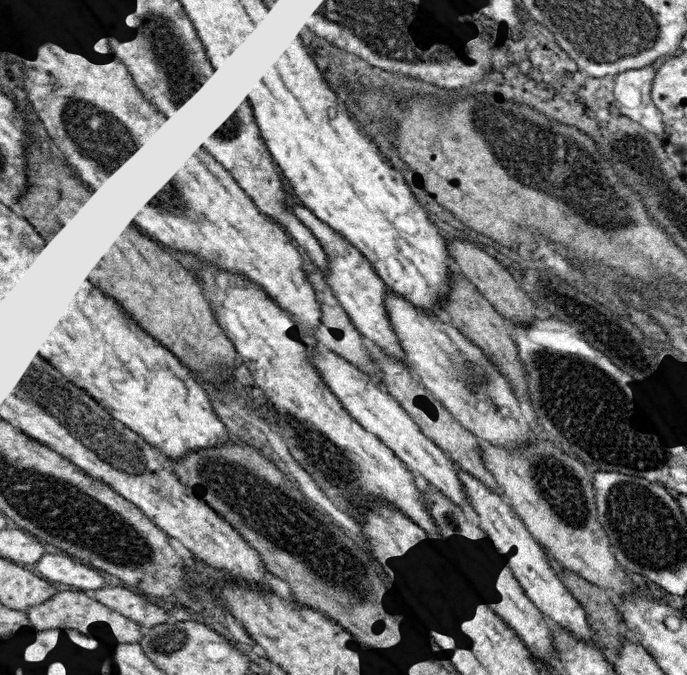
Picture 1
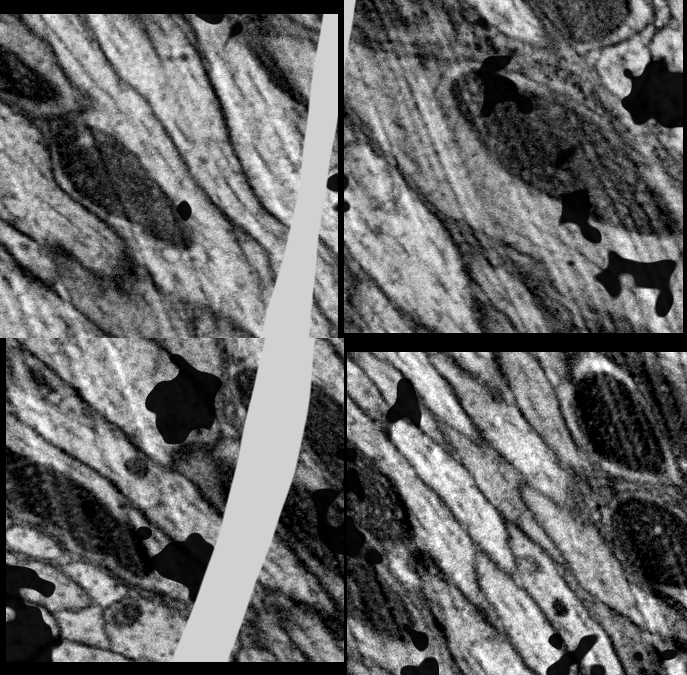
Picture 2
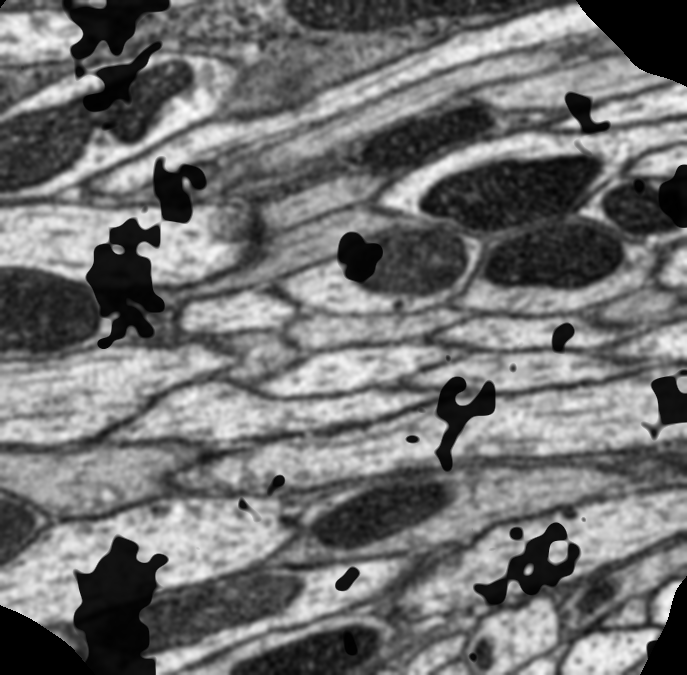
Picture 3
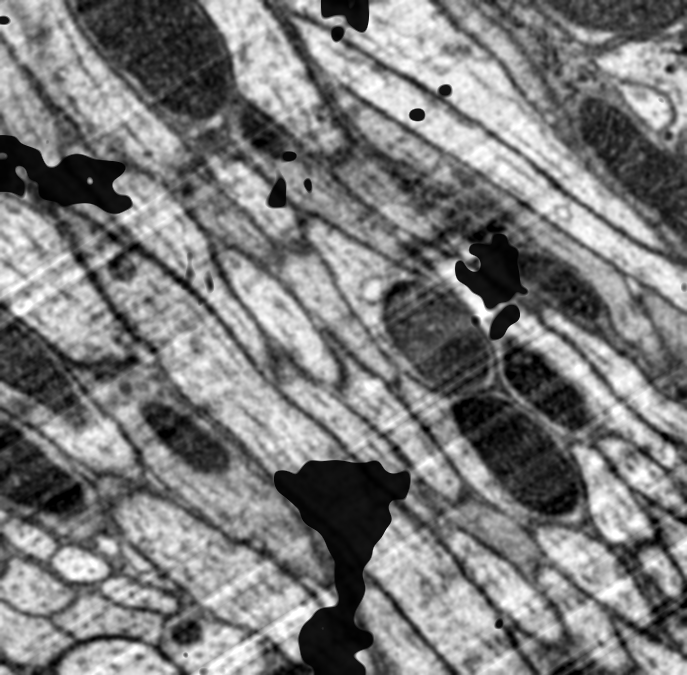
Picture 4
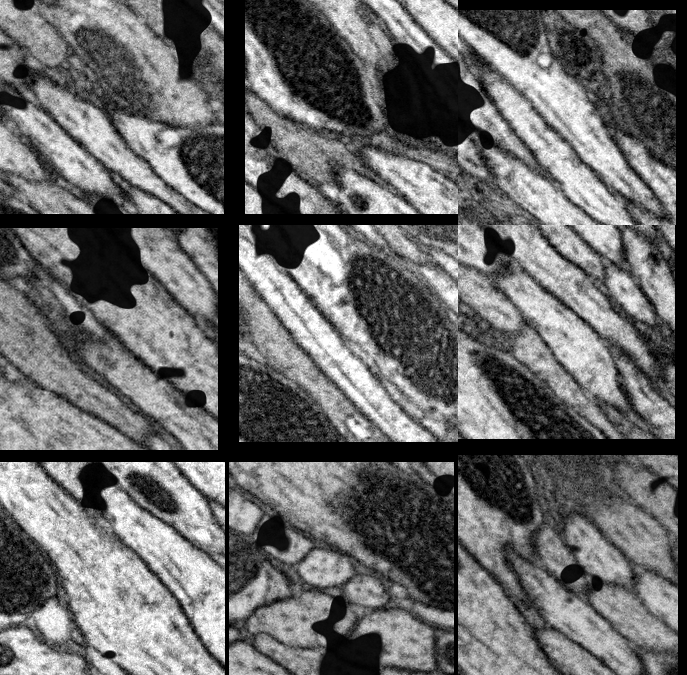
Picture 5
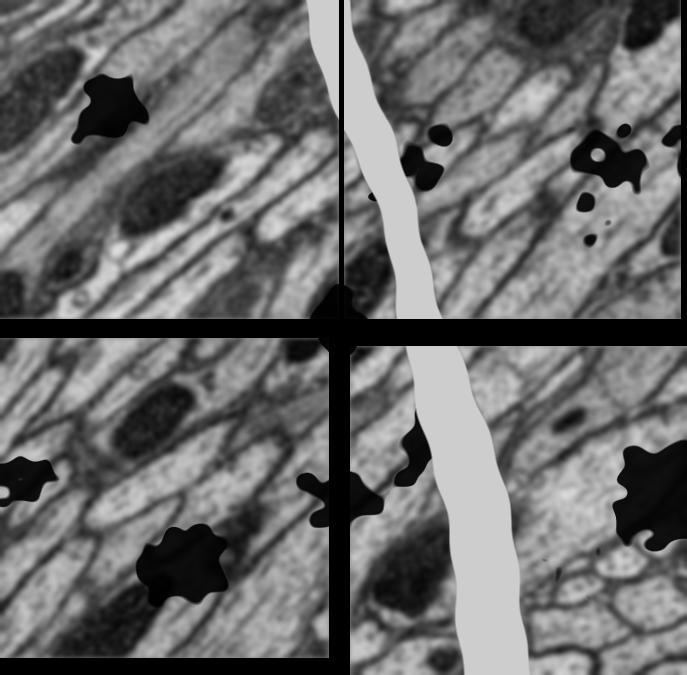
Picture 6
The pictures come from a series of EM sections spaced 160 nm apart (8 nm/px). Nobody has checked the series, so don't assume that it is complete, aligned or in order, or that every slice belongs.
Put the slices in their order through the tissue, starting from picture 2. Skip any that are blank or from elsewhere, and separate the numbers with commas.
2, 1, 3, 4, 6, 5

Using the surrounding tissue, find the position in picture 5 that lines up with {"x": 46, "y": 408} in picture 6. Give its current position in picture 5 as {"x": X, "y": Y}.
{"x": 584, "y": 203}

